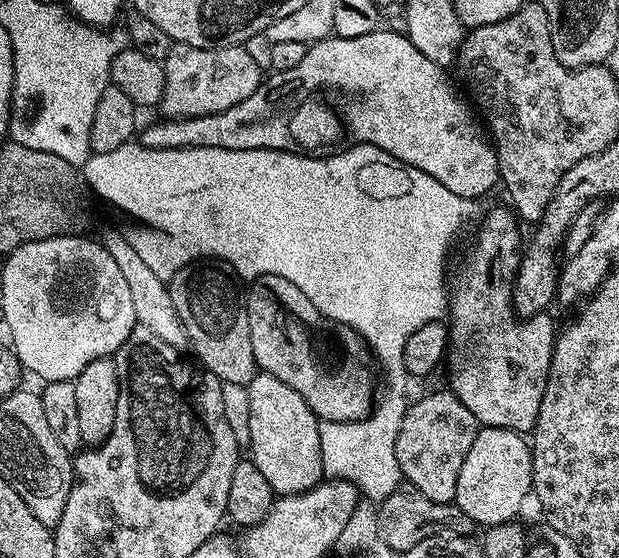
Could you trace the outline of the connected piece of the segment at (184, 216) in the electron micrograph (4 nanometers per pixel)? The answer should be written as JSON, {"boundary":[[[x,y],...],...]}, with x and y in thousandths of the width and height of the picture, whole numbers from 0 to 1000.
{"boundary":[[[210,256],[199,263],[186,263],[186,271],[166,271],[165,274],[150,274],[141,285],[137,296],[129,297],[128,308],[134,319],[136,330],[142,333],[145,341],[150,339],[178,367],[183,375],[191,375],[199,387],[204,389],[208,398],[199,403],[199,416],[205,430],[212,439],[218,443],[220,455],[226,459],[239,473],[257,500],[271,505],[273,498],[279,496],[296,480],[299,475],[310,475],[315,468],[326,464],[349,464],[352,468],[367,470],[376,484],[389,498],[391,505],[407,507],[415,498],[425,493],[451,493],[457,500],[464,500],[470,507],[477,507],[477,514],[483,514],[483,522],[489,522],[489,529],[496,529],[496,536],[502,536],[502,543],[509,543],[509,550],[515,550],[515,557],[525,568],[535,570],[536,575],[546,575],[549,582],[564,582],[572,593],[583,604],[583,609],[590,613],[591,620],[599,627],[601,638],[622,659],[622,699],[611,703],[606,711],[606,724],[601,737],[596,738],[593,747],[580,751],[578,754],[519,754],[515,765],[515,801],[519,803],[519,832],[522,835],[522,848],[527,857],[543,858],[548,862],[567,862],[580,871],[582,882],[590,884],[598,891],[604,901],[614,901],[624,898],[633,884],[643,882],[645,871],[649,867],[651,857],[648,851],[648,839],[645,837],[645,823],[638,823],[638,787],[645,783],[645,765],[651,758],[651,744],[661,735],[664,724],[662,713],[654,713],[654,683],[658,685],[658,670],[651,658],[651,615],[658,615],[658,608],[664,608],[664,600],[669,593],[677,593],[677,586],[685,586],[688,579],[703,579],[714,573],[725,559],[725,520],[727,513],[722,509],[722,489],[719,496],[719,473],[725,468],[725,444],[732,439],[732,430],[738,425],[738,416],[769,385],[771,375],[763,358],[748,349],[735,349],[735,342],[722,342],[722,335],[716,335],[716,328],[709,328],[709,321],[696,321],[696,314],[690,314],[683,306],[677,306],[670,299],[662,296],[653,296],[645,285],[638,285],[632,278],[625,278],[625,271],[619,271],[612,263],[604,260],[565,260],[553,265],[549,271],[533,272],[530,278],[494,278],[489,274],[467,274],[464,271],[451,271],[449,267],[401,267],[399,271],[373,271],[372,267],[362,267],[360,263],[302,263],[300,267],[236,267],[233,260],[226,256]]]}

